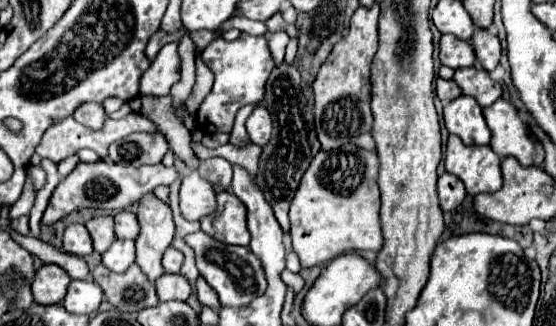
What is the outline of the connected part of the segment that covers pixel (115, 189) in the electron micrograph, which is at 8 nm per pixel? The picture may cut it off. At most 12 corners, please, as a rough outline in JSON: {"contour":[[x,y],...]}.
{"contour":[[78,163],[54,189],[44,223],[86,207],[122,209],[176,167]]}

